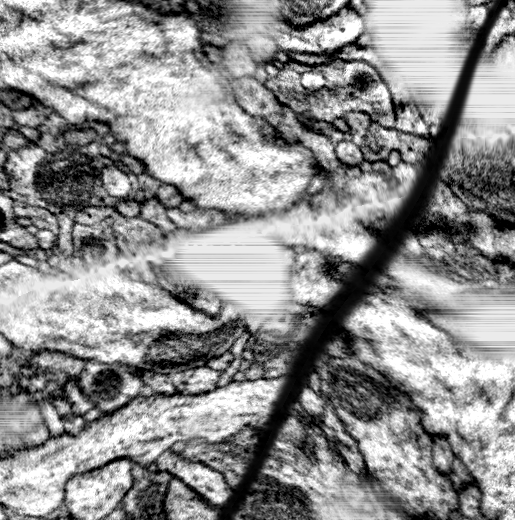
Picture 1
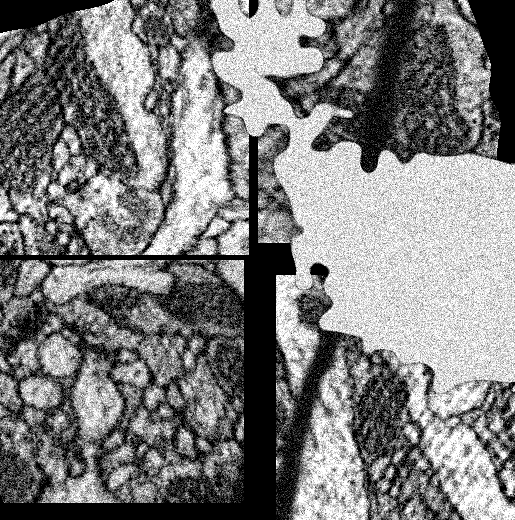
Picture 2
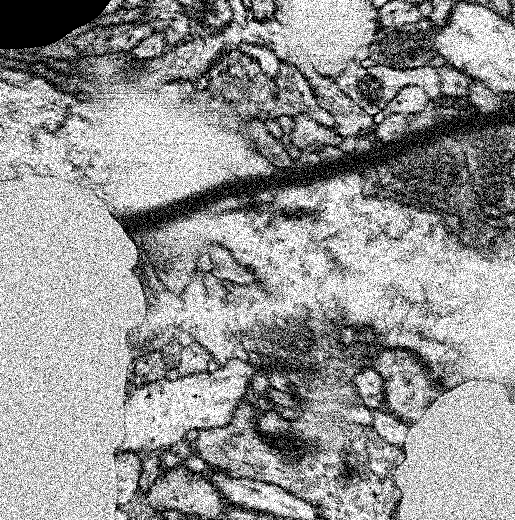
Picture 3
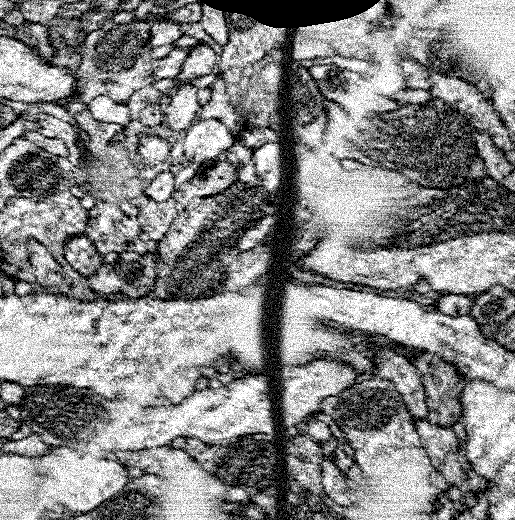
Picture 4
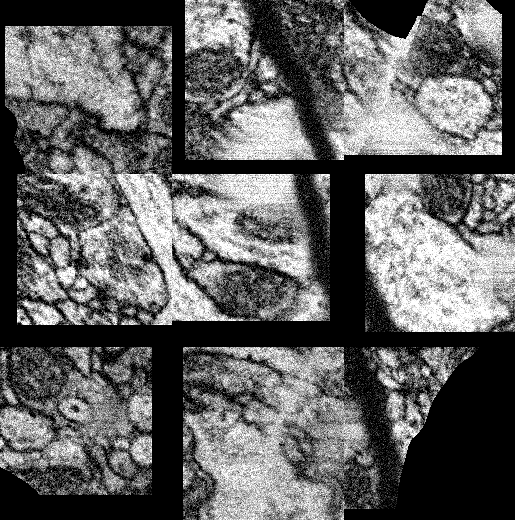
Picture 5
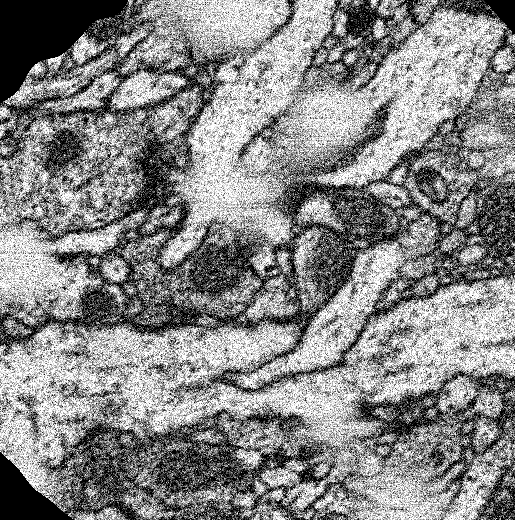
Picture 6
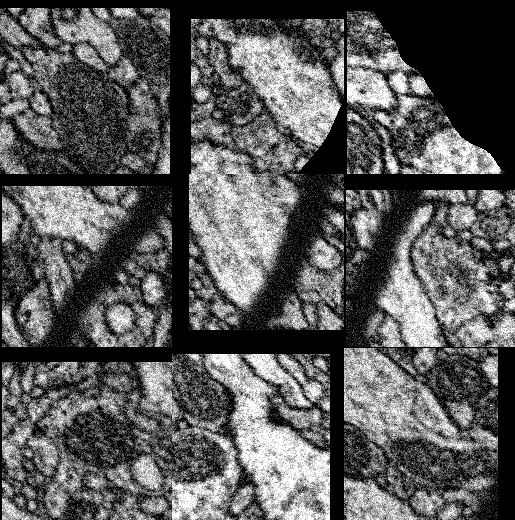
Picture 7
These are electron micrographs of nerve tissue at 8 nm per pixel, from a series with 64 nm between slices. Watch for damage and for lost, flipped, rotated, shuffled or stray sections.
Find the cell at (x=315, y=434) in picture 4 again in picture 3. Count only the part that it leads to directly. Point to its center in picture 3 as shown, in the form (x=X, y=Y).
(x=369, y=385)

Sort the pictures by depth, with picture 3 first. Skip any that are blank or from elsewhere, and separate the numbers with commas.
3, 6, 1, 7, 5, 2, 4

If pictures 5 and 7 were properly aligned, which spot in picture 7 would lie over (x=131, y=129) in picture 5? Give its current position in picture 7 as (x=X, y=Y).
(x=255, y=437)

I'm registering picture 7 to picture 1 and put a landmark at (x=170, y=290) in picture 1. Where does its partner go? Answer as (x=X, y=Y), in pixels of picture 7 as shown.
(x=435, y=396)

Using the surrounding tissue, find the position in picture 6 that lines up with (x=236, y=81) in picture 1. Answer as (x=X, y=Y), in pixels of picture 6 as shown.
(x=471, y=384)

